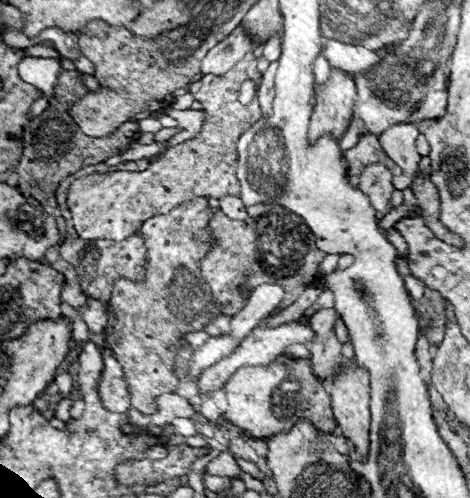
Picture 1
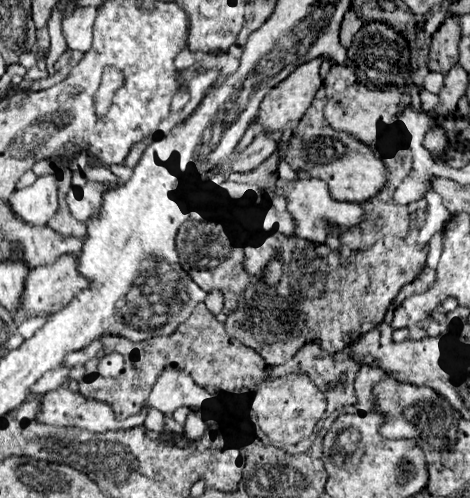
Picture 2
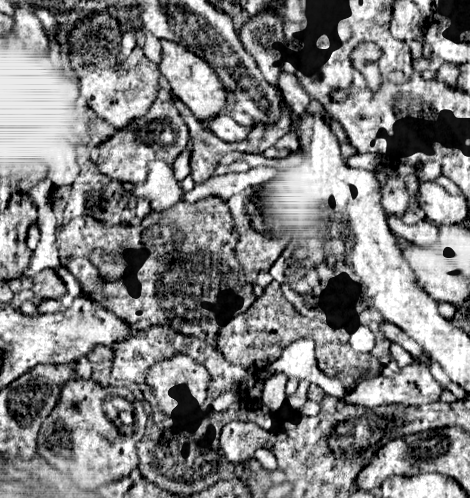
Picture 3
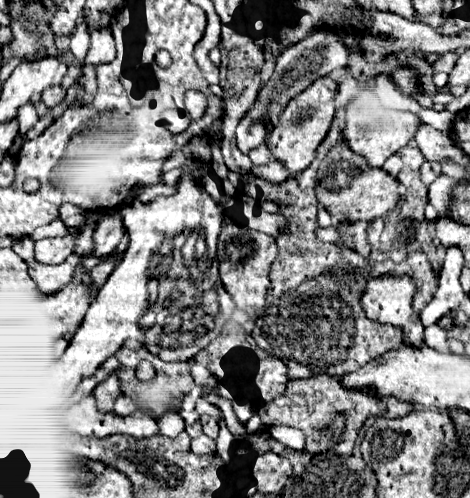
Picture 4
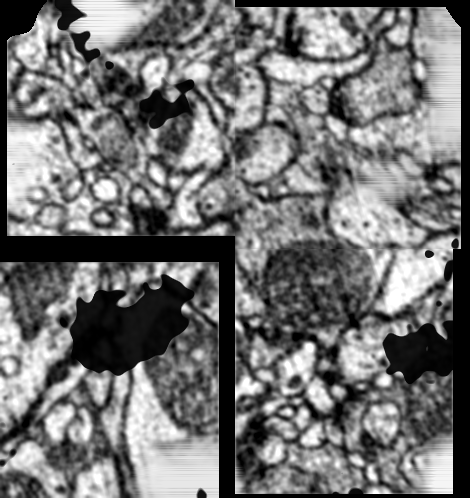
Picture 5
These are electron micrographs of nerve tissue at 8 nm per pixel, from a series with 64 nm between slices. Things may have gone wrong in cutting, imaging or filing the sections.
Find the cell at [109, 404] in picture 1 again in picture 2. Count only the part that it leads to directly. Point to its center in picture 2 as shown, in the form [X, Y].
[426, 277]

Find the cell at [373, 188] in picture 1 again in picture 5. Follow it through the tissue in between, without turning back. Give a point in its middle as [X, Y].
[99, 385]

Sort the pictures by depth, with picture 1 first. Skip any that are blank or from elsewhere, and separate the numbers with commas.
1, 2, 3, 4, 5

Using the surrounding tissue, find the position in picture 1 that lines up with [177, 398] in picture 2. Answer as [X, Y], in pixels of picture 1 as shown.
[186, 125]

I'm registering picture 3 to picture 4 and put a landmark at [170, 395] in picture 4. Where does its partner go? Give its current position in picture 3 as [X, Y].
[340, 361]

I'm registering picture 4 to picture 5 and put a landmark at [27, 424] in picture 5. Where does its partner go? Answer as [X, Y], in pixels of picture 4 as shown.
[19, 238]

